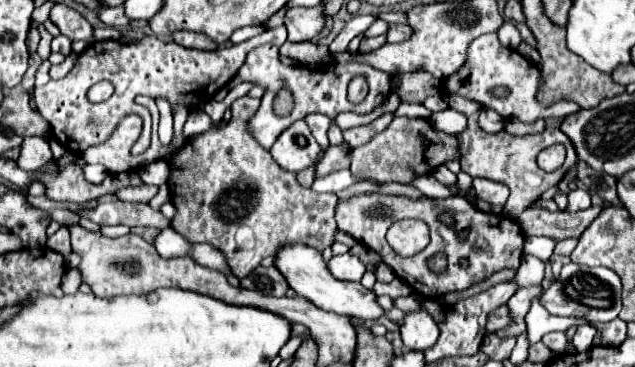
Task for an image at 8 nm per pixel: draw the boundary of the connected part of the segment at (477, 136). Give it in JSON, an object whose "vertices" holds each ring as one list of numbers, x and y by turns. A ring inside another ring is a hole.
{"vertices":[[466,110,464,114,468,118,468,130,458,134,458,142,460,142,460,164,462,170,468,172,472,178,480,176,480,178,490,178,496,182,502,182,510,188,510,196,506,202,506,216,510,218,518,218,518,214,528,208,536,198,540,198,548,188,556,186,562,176,568,172,568,168,576,162,576,152,574,152,574,144,570,144,570,138,562,132,562,130,544,130,542,134,534,134,534,136,524,136,524,138,516,138,516,136,508,136,508,132,500,132,500,134,488,134,482,132,478,128,478,114,472,114],[552,144,564,144,566,148,566,162,556,170,556,172,544,172,538,168,536,164,536,156,540,150,552,146]]}

